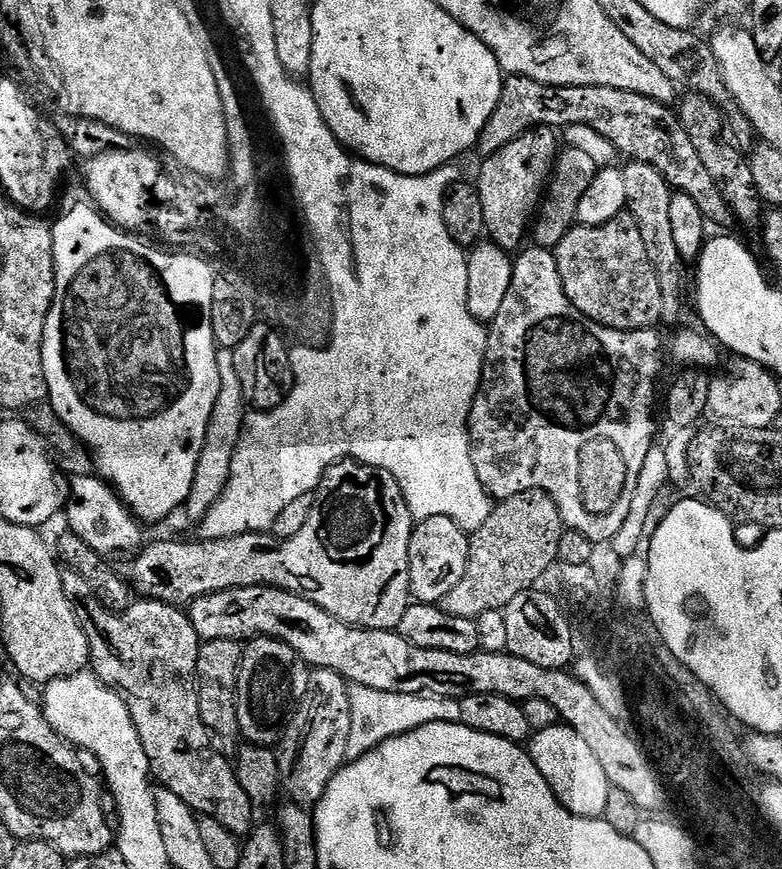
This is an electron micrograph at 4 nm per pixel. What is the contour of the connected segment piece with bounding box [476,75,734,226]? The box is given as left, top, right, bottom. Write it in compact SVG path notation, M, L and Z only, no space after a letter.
M509 75L505 79L499 104L488 120L487 126L484 127L483 134L480 135L476 150L482 154L481 157L487 158L532 127L551 127L560 130L570 125L589 125L596 133L602 134L623 157L626 155L631 161L642 161L654 166L675 191L685 193L698 204L698 208L711 225L724 226L733 221L734 213L723 198L720 187L714 182L710 170L704 166L702 158L699 157L690 134L687 134L686 128L681 124L679 113L669 105L659 103L656 99L646 98L642 94L634 94L633 91L617 88L551 87L548 84L534 82L525 76Z

